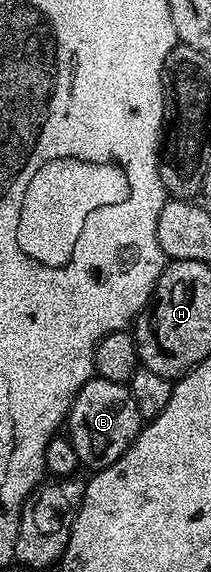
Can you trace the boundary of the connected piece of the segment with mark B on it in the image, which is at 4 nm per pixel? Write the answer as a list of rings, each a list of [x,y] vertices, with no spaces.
[[[97,376],[78,391],[66,418],[66,436],[81,466],[89,465],[92,471],[105,469],[118,460],[132,446],[132,440],[140,434],[141,428],[142,418],[131,388]]]

